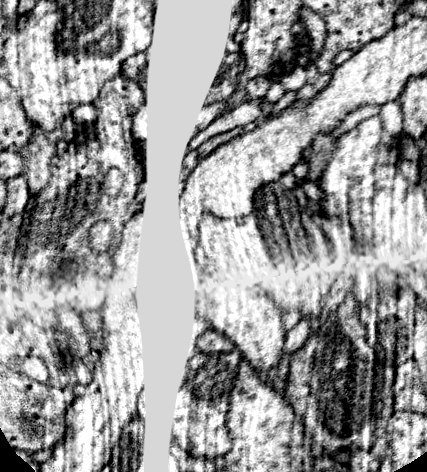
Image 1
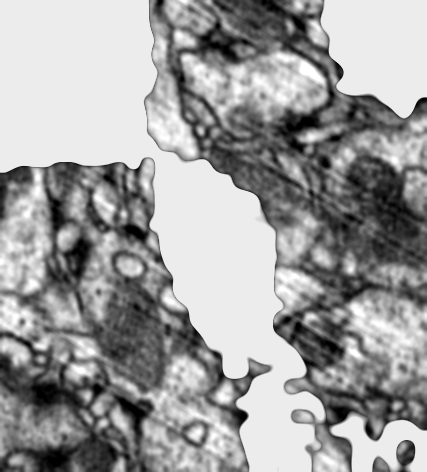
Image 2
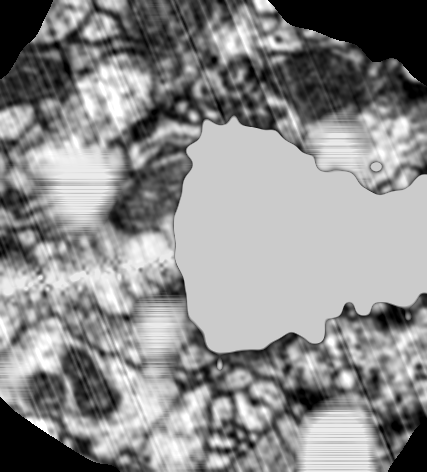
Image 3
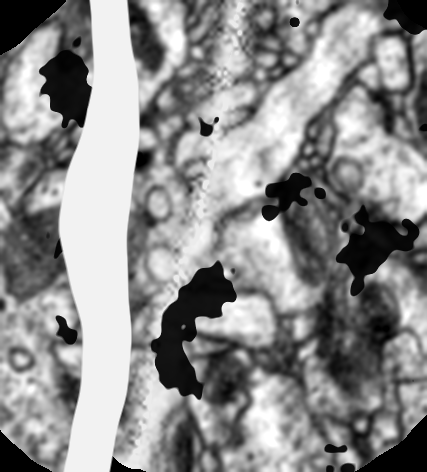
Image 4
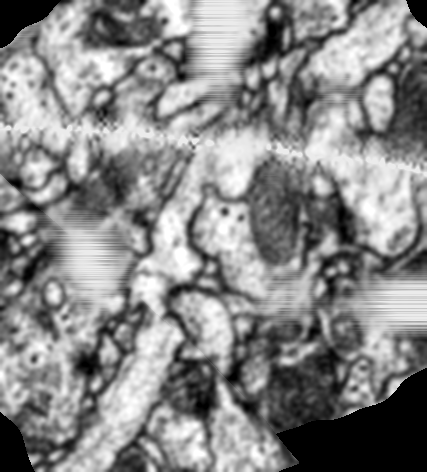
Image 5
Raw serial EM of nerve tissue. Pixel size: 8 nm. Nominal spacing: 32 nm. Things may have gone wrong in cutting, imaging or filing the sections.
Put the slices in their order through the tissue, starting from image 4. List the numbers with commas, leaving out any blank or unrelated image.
4, 2, 1, 5, 3

